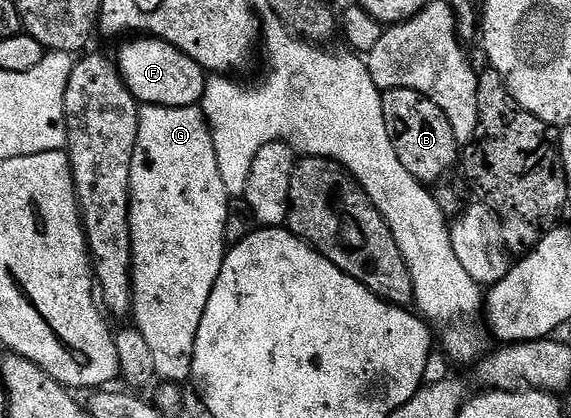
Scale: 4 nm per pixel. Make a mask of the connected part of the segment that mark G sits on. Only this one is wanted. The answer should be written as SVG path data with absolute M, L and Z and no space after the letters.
M140 106L137 145L133 149L133 165L131 166L131 315L134 326L141 333L141 337L145 337L149 349L153 349L155 373L160 380L163 378L164 384L183 385L183 382L186 384L190 380L197 329L201 329L201 317L205 317L205 305L209 305L209 297L217 285L217 277L221 273L223 259L229 250L229 244L225 237L228 202L229 196L225 189L225 181L221 181L221 169L217 169L217 153L213 149L211 125L203 115L202 106Z

